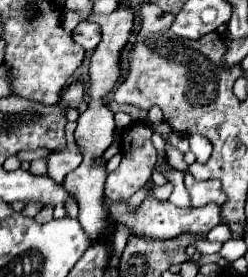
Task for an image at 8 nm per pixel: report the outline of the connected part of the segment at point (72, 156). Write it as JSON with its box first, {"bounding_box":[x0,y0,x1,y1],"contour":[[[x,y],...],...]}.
{"bounding_box":[47,141,81,183],"contour":[[[69,141],[69,145],[63,149],[63,151],[57,151],[57,153],[51,153],[47,163],[49,163],[49,177],[53,177],[53,181],[57,183],[63,183],[65,175],[73,169],[79,167],[81,163],[81,153],[77,149],[77,145],[73,141]]]}

